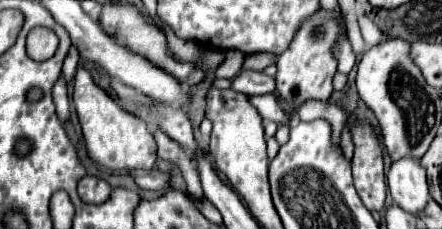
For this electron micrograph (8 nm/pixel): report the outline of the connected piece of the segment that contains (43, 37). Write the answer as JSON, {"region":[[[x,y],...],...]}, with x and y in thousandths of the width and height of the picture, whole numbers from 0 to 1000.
{"region":[[[79,118],[79,135],[61,153],[61,231],[79,266],[102,266],[120,249],[124,214],[129,214],[129,153],[115,127]]]}

